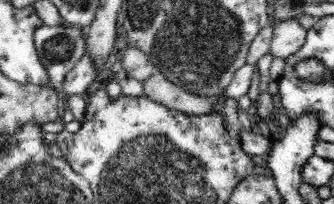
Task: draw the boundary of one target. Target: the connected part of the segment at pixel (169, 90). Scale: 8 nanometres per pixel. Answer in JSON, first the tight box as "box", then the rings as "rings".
{"box":[142,71,213,115],"rings":[[[155,71],[142,83],[144,94],[149,100],[167,108],[178,110],[188,115],[202,115],[213,112],[212,99],[188,93],[176,84],[169,82],[162,74]]]}

